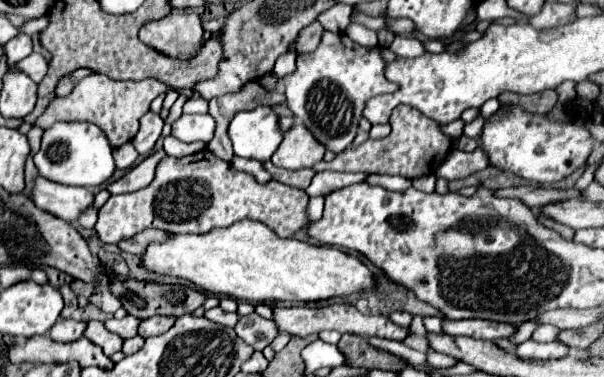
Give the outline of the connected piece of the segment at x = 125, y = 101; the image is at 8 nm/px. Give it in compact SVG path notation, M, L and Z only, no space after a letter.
M91 74L91 76L83 78L81 84L77 84L71 90L69 96L53 98L35 124L45 130L45 128L49 128L49 124L55 124L61 120L93 122L105 132L109 144L113 148L119 148L133 140L133 136L139 130L139 118L149 110L149 104L153 102L153 98L157 98L159 94L165 94L165 92L167 92L167 88L159 80L127 80L125 82L125 80L111 80L101 74Z

